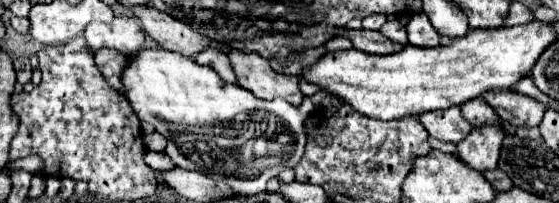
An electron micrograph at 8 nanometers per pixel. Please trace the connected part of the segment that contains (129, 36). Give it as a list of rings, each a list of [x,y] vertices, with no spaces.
[[[114,18],[110,24],[90,22],[84,32],[90,52],[100,48],[112,48],[126,56],[132,56],[142,48],[144,30],[134,18]]]

